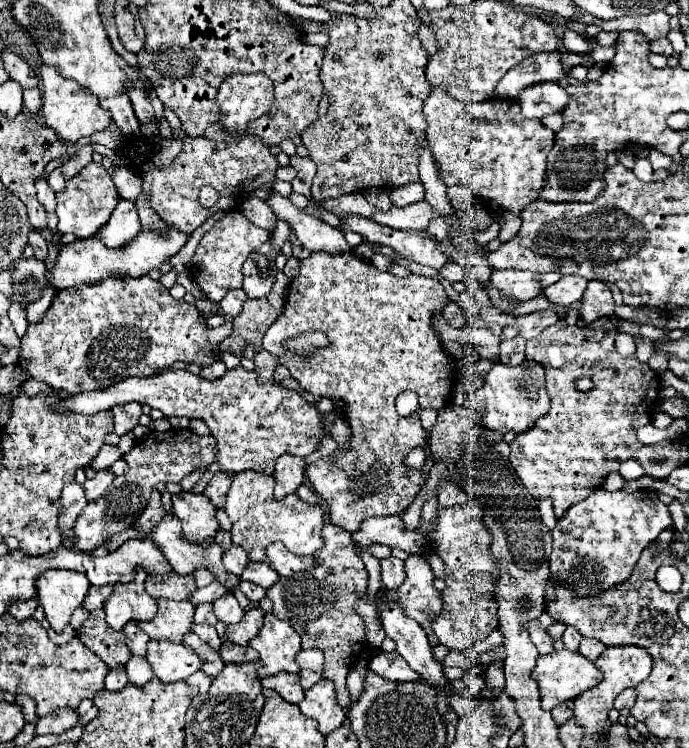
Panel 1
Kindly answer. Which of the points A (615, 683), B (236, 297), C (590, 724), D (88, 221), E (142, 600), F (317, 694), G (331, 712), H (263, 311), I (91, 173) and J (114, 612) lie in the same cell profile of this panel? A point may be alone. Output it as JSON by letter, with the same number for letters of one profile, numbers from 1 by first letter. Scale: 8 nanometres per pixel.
{"A":1,"B":2,"C":1,"D":3,"E":4,"F":5,"G":5,"H":6,"I":3,"J":4}

